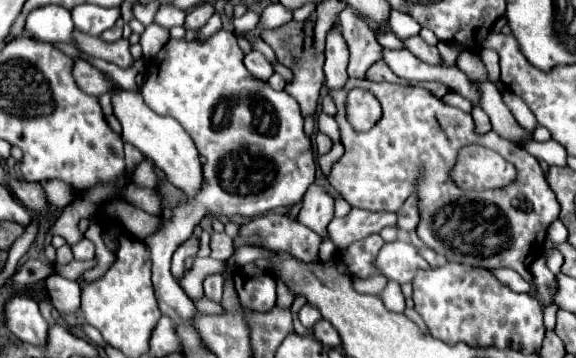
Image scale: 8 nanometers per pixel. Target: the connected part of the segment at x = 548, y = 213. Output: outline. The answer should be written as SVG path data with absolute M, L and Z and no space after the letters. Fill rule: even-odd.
M348 80L342 92L334 92L332 96L338 116L336 122L340 124L342 144L346 148L344 156L338 164L334 164L328 182L332 188L354 208L364 208L372 212L390 211L397 212L405 200L413 193L418 196L418 210L420 210L420 224L418 224L418 238L432 248L434 252L446 256L450 262L470 264L486 270L494 268L512 268L516 270L526 282L532 284L530 264L544 252L546 228L552 220L558 218L558 200L550 186L544 180L544 172L534 156L530 156L520 146L512 144L510 140L498 136L496 132L488 132L478 136L474 132L474 120L470 114L444 104L442 100L434 98L434 94L426 92L420 86L402 86L402 84L388 84L388 82L370 82L370 80ZM352 88L368 90L380 102L384 114L382 118L368 130L356 132L350 122L342 116L342 94L348 94ZM466 144L480 144L498 152L506 162L518 168L518 178L500 190L486 190L486 192L462 192L454 186L448 172L454 166L458 148Z

